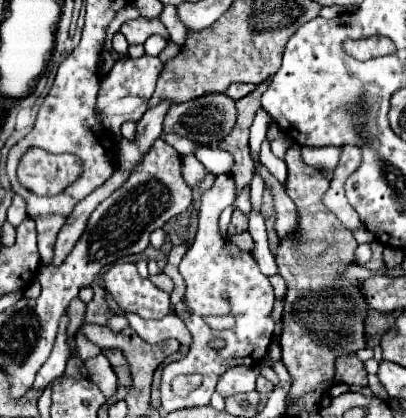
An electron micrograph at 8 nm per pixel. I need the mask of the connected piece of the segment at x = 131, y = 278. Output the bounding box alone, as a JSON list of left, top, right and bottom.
[105,263,171,319]

